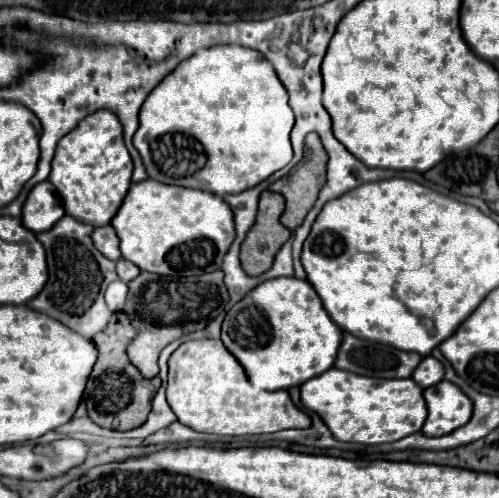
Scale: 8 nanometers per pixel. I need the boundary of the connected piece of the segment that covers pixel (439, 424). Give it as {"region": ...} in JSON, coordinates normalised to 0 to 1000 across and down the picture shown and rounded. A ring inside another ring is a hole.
{"region":[[[882,765],[850,781],[858,841],[846,869],[858,878],[886,878],[938,849],[946,833],[946,805],[902,765]]]}

